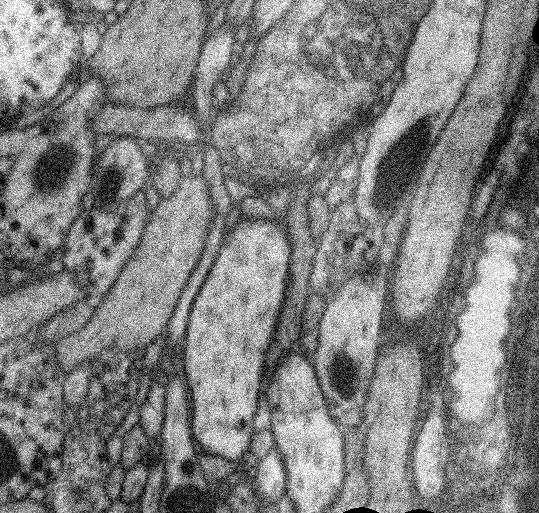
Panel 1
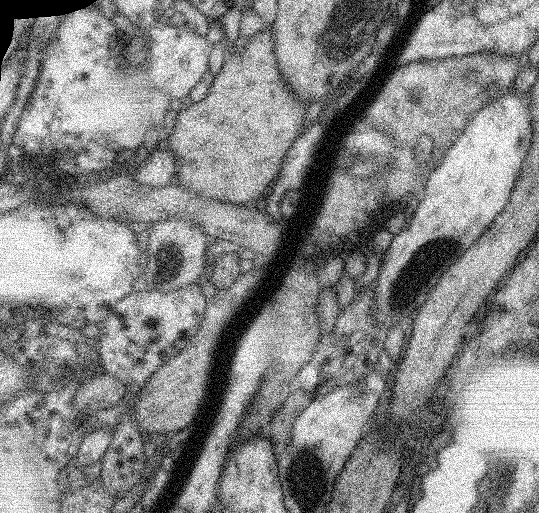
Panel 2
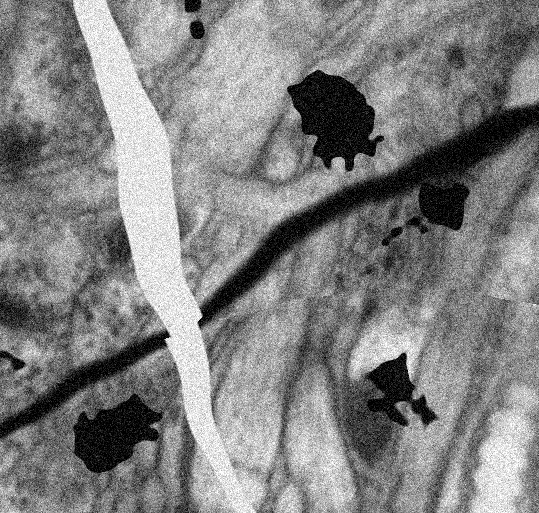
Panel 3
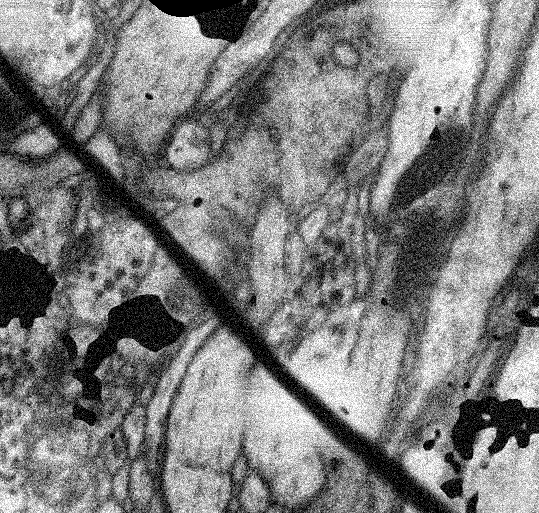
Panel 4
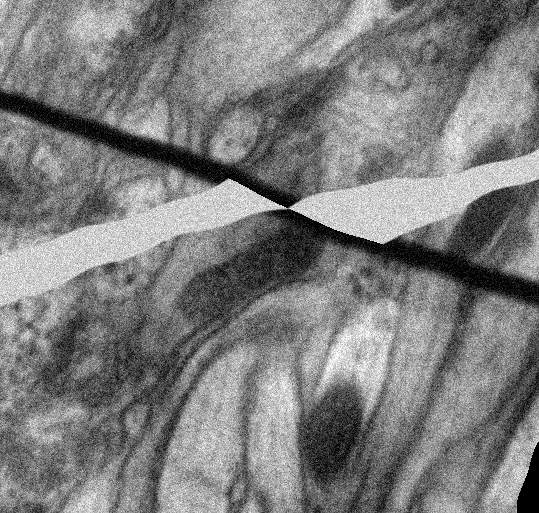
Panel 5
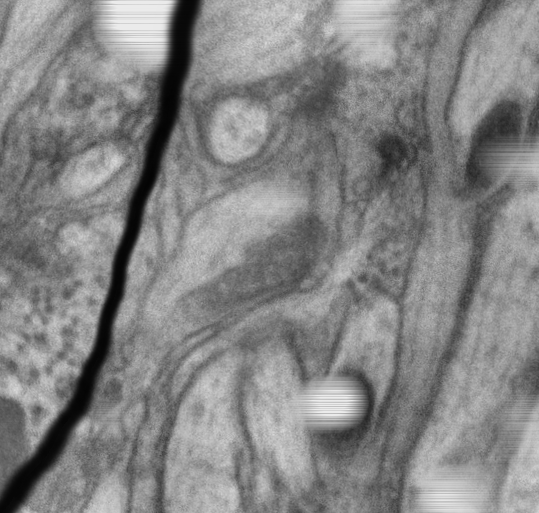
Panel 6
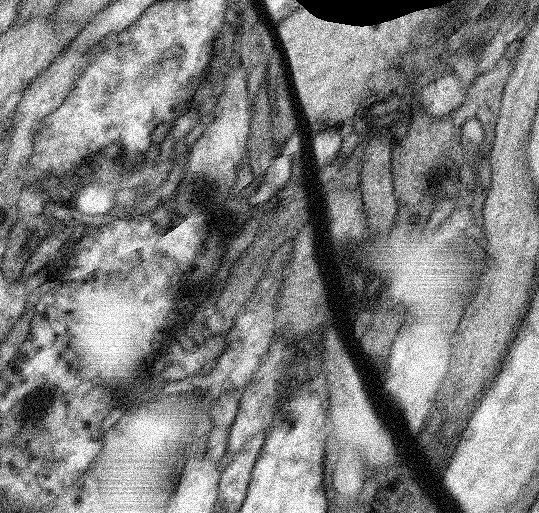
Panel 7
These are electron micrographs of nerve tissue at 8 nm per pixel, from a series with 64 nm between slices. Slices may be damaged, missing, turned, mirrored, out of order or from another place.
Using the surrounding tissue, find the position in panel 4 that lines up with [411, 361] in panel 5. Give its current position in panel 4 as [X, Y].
[372, 355]

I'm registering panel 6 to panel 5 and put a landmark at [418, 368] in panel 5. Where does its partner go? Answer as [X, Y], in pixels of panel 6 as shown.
[425, 362]

